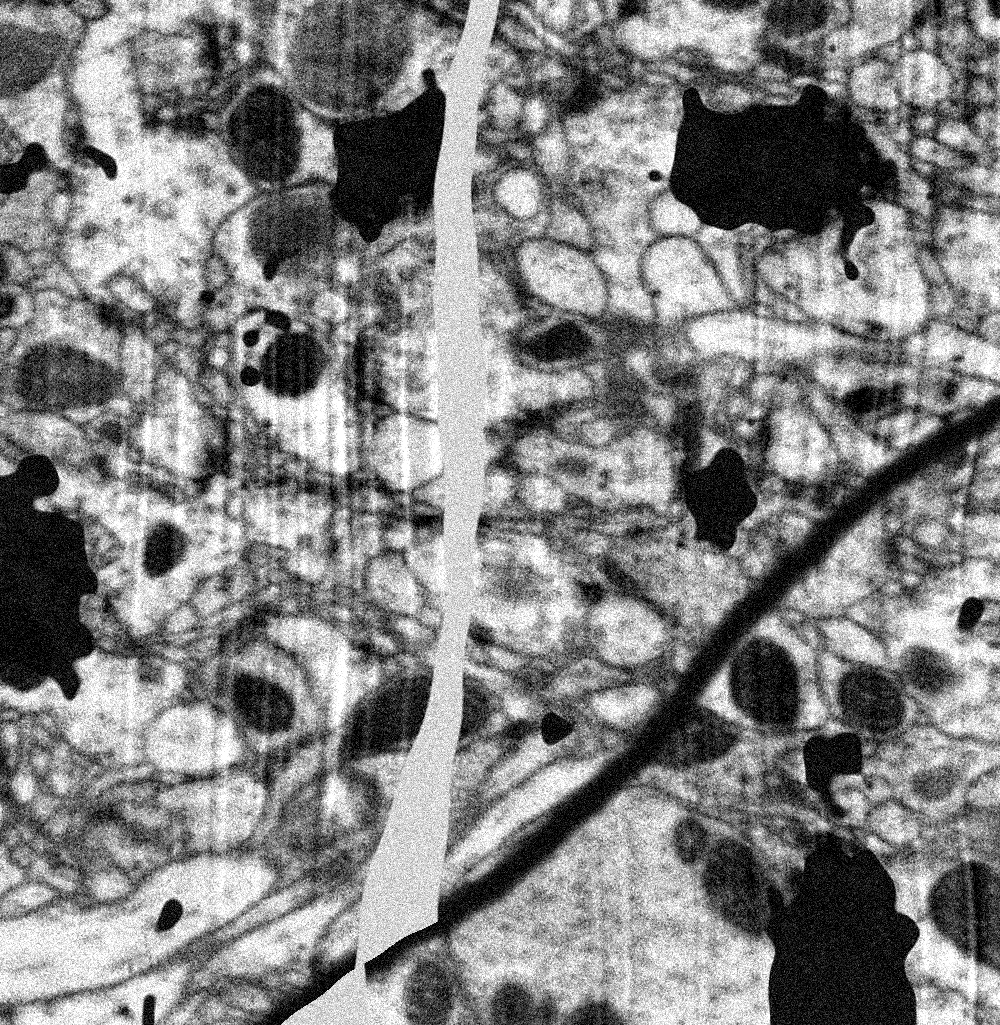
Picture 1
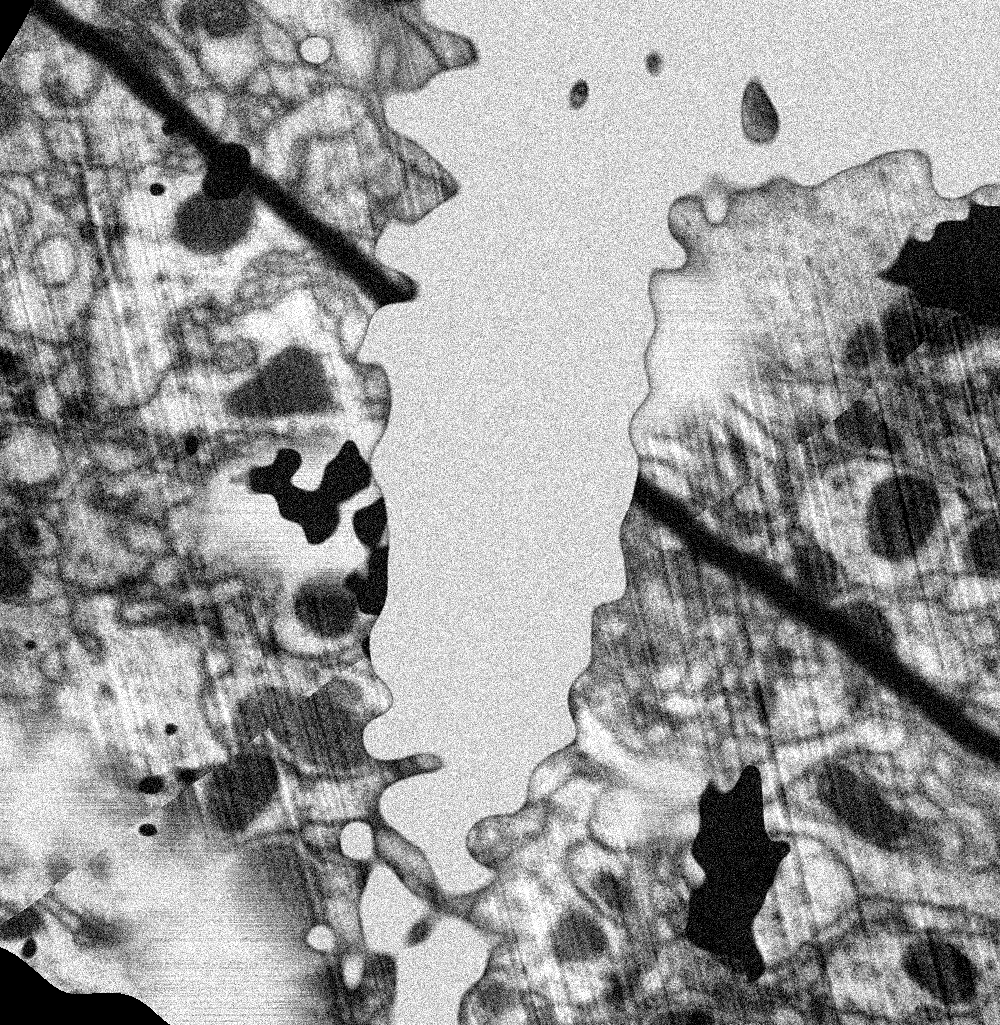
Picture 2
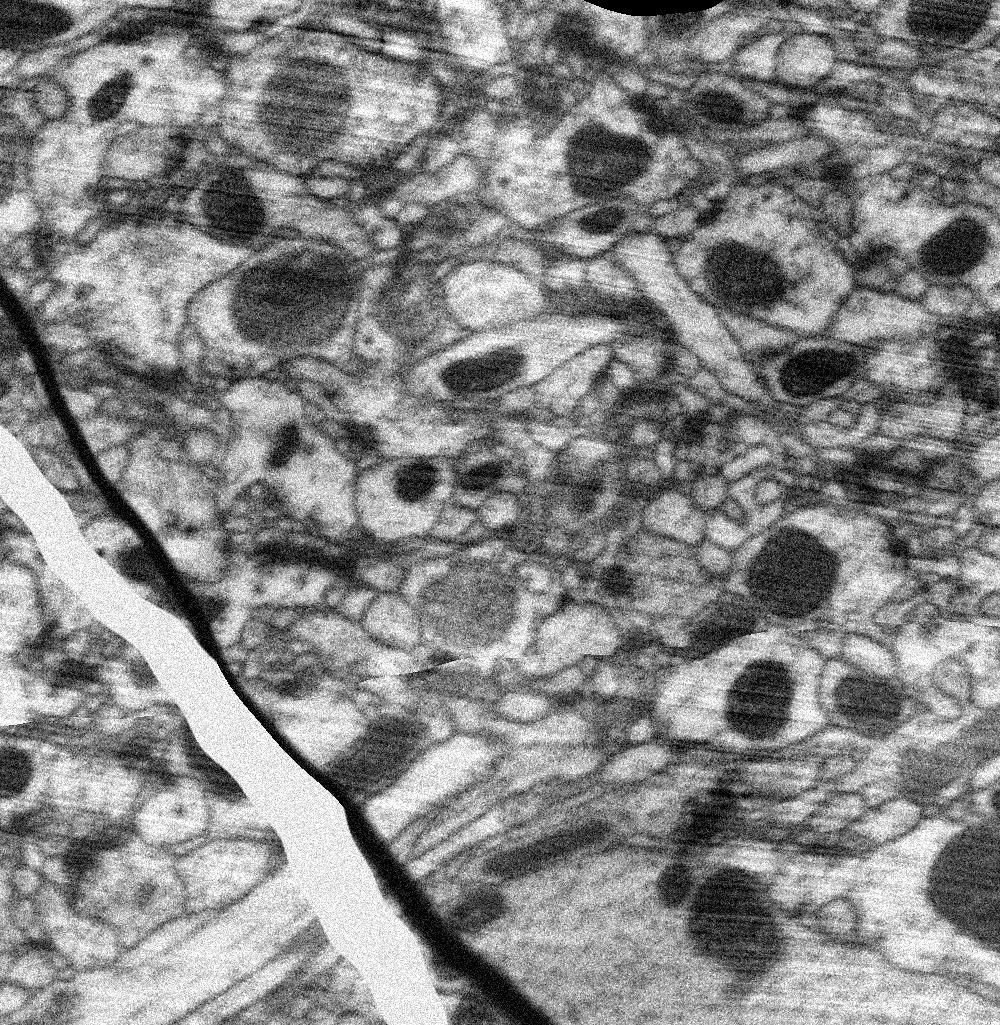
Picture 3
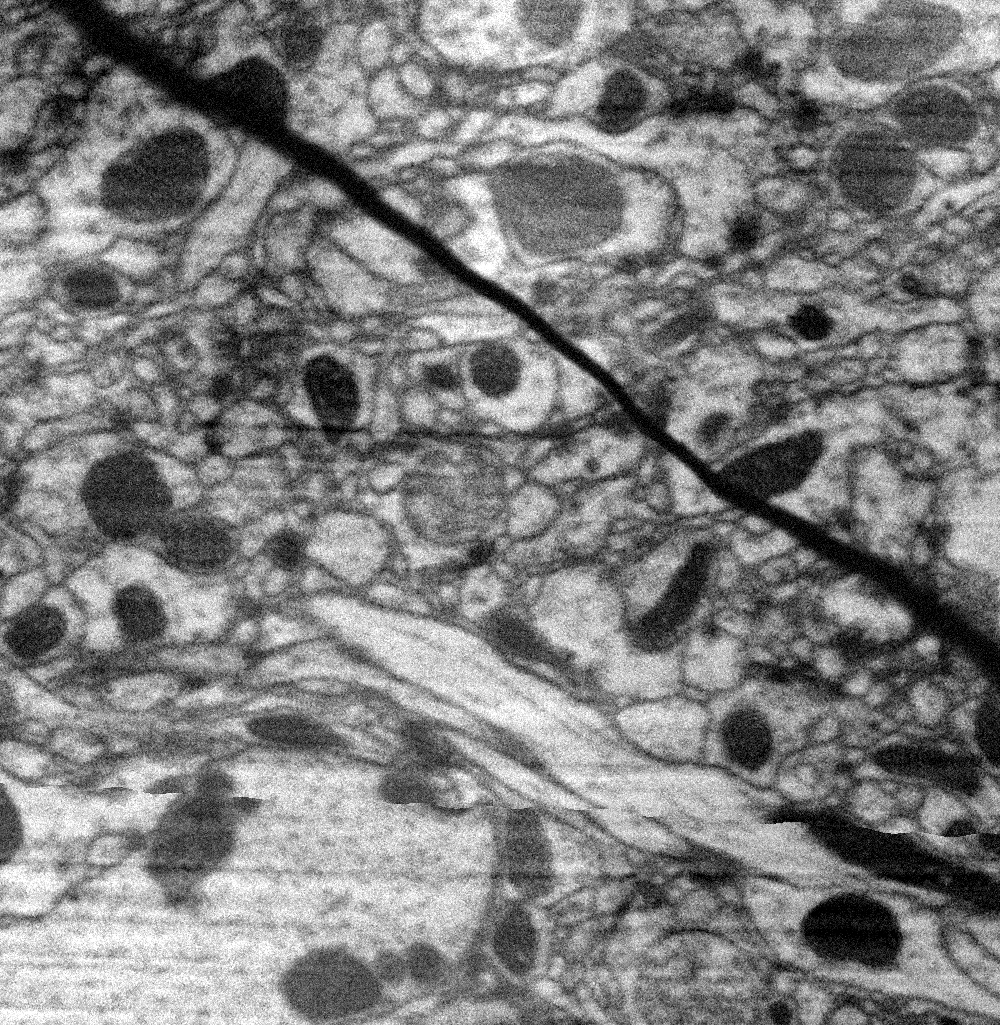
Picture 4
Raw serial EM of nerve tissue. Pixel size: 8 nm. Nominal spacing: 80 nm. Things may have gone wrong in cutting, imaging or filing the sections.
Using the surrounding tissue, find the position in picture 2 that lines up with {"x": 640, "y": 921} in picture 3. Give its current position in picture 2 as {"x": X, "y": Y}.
{"x": 848, "y": 306}

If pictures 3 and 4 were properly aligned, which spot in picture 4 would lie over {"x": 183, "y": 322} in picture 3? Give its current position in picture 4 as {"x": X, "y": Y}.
{"x": 683, "y": 211}

